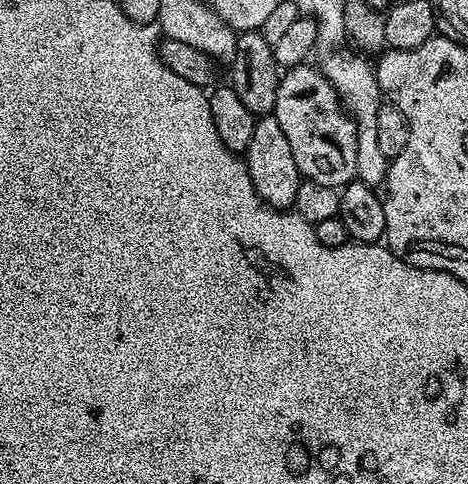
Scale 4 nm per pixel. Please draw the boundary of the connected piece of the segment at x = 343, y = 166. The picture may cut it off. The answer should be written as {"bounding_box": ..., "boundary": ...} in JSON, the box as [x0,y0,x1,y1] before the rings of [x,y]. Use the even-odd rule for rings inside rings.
{"bounding_box":[272,63,358,190],"boundary":[[[304,63],[281,73],[272,115],[280,122],[280,130],[284,130],[292,145],[292,158],[296,158],[299,177],[316,182],[316,186],[341,190],[358,174],[358,125],[342,107],[338,91],[330,85],[326,75],[317,67],[310,67],[309,63]]]}

